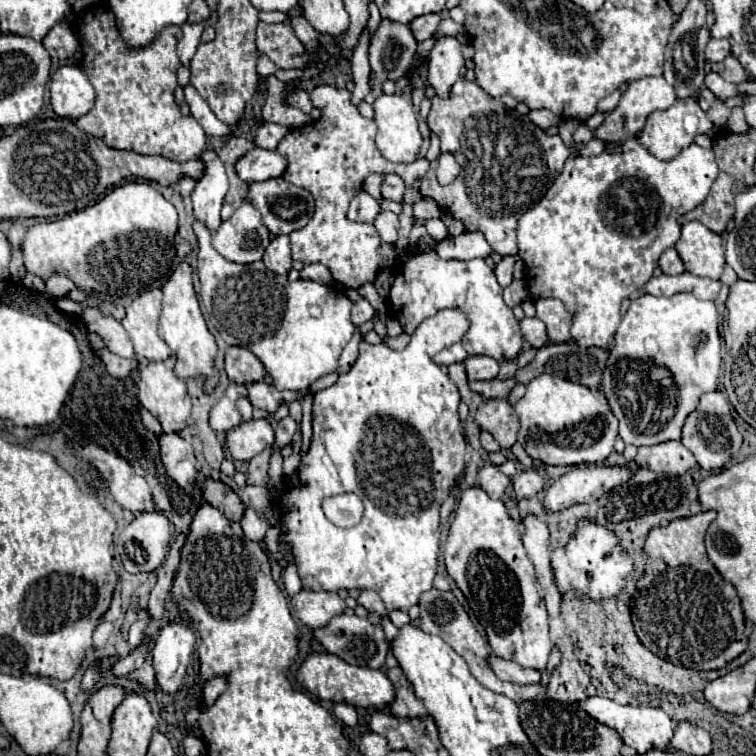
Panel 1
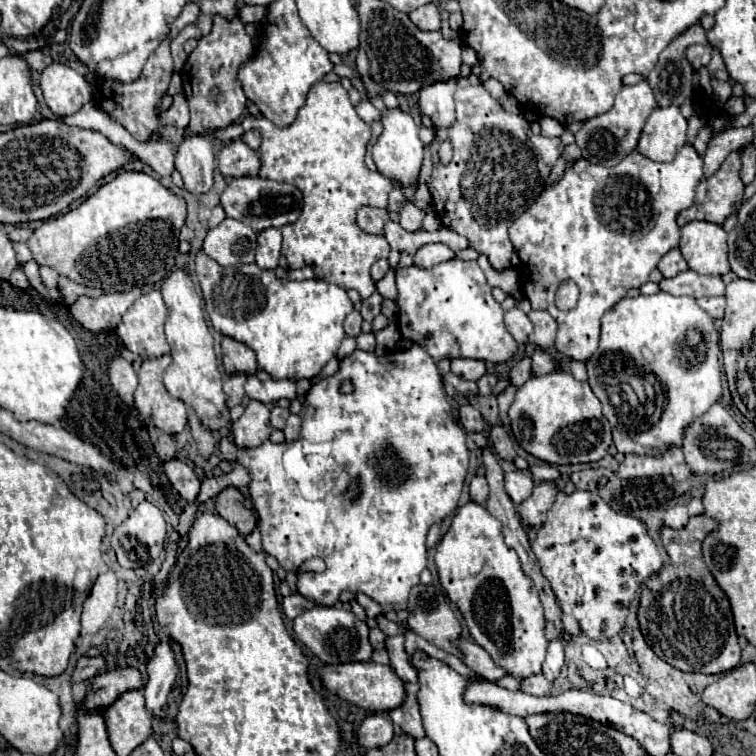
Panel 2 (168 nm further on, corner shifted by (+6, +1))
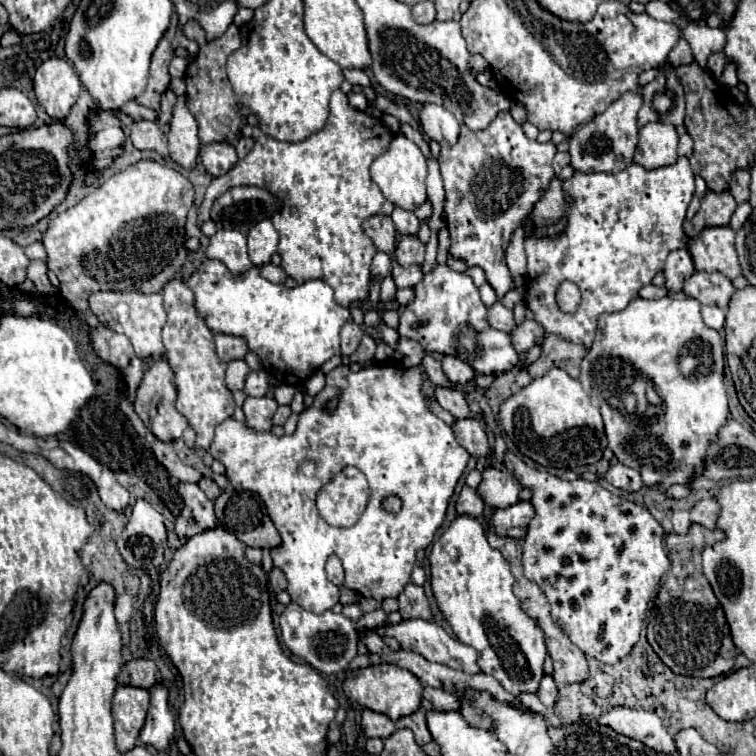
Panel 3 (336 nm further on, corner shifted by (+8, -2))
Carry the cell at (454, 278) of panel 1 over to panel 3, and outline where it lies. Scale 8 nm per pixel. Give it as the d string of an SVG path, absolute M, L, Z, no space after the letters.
M438 264L414 286L414 302L402 310L398 332L400 336L418 340L426 352L450 354L464 360L478 374L502 374L516 366L518 354L510 336L488 324L486 312L488 308L482 304L472 278L464 272L450 270L448 264Z

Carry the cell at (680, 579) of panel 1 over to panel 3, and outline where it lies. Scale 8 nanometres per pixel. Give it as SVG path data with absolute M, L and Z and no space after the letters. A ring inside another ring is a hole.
M692 524L690 532L684 536L666 536L666 548L672 560L672 568L652 604L646 638L652 650L674 674L714 678L720 674L728 674L734 668L736 646L730 638L730 628L726 624L722 606L702 572L700 560L700 552L706 542L716 542L722 538L722 532L706 532L706 528L702 528L700 524ZM706 534L712 534L712 540L708 540Z

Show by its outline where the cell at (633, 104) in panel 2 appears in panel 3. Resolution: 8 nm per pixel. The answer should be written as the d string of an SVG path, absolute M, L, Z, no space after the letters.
M640 92L622 94L606 112L598 114L594 120L578 128L570 138L570 166L580 172L620 172L626 168L636 152L638 144L638 110L642 106Z

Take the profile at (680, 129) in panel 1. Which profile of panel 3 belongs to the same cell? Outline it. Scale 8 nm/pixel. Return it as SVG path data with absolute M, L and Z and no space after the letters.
M648 122L640 128L640 142L634 162L644 168L670 166L678 158L678 132L674 124Z

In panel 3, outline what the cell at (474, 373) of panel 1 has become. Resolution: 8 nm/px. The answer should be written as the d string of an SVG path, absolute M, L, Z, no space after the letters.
M444 356L442 370L448 376L448 380L456 382L456 384L466 384L476 376L476 372L466 362L458 360L456 356Z

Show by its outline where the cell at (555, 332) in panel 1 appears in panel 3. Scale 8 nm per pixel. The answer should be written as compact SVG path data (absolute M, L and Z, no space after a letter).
M524 320L520 326L516 326L516 330L510 336L516 352L522 354L522 352L528 352L532 346L542 344L546 338L546 330L536 320Z

